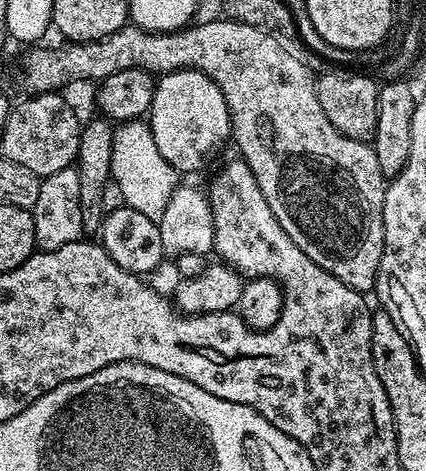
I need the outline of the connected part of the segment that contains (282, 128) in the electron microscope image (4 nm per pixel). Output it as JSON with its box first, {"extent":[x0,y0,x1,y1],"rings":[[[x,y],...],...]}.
{"extent":[24,17,386,293],"rings":[[[229,17],[221,18],[212,19],[209,23],[198,24],[199,22],[197,22],[195,25],[189,25],[183,30],[170,32],[152,32],[135,25],[125,25],[122,29],[110,33],[110,37],[99,39],[98,41],[90,41],[89,43],[73,43],[68,41],[63,44],[65,47],[36,45],[29,50],[32,52],[24,59],[24,83],[29,87],[29,92],[32,93],[56,93],[64,89],[60,87],[74,82],[75,79],[93,79],[93,81],[99,81],[110,77],[114,73],[122,73],[122,69],[134,69],[135,67],[140,67],[143,71],[153,72],[160,77],[168,75],[172,71],[186,70],[188,68],[201,71],[206,77],[212,78],[221,89],[222,96],[224,96],[226,105],[229,107],[229,113],[231,115],[231,138],[234,140],[234,143],[236,141],[236,147],[240,150],[237,151],[239,158],[243,159],[245,163],[248,163],[254,173],[254,177],[258,177],[258,189],[262,189],[262,197],[266,197],[266,205],[270,205],[270,210],[274,212],[274,217],[278,217],[278,225],[282,225],[282,229],[286,229],[290,241],[294,241],[294,245],[298,245],[298,249],[302,249],[302,253],[306,253],[306,257],[310,257],[310,261],[314,261],[314,265],[326,269],[326,273],[338,277],[338,281],[350,285],[355,291],[368,293],[368,290],[375,283],[378,283],[382,249],[384,248],[384,222],[382,221],[382,213],[384,212],[386,175],[384,179],[384,167],[380,164],[379,157],[376,156],[375,149],[377,150],[377,148],[357,139],[346,137],[341,131],[334,129],[334,125],[330,125],[330,121],[326,117],[326,113],[322,113],[322,105],[318,101],[316,75],[314,71],[311,71],[298,56],[291,55],[283,47],[285,44],[275,34],[271,31],[264,30],[263,27],[252,27],[250,24],[239,23]]]}

